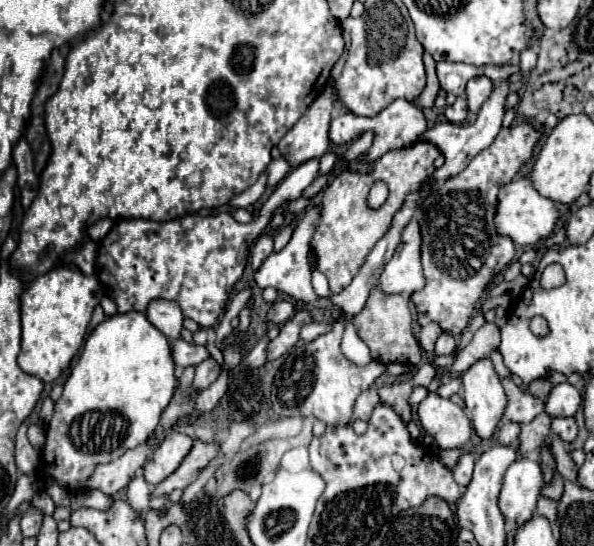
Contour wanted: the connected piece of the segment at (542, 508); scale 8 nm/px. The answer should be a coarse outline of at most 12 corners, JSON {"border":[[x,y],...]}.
{"border":[[545,497],[537,501],[537,515],[557,519],[557,503]]}

